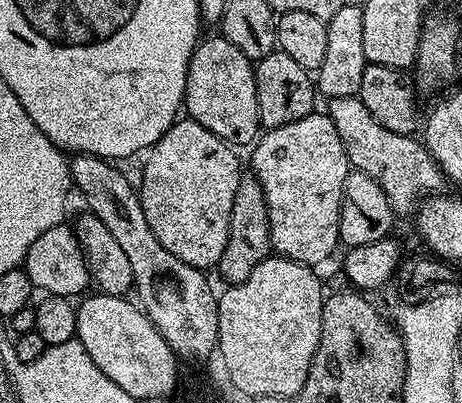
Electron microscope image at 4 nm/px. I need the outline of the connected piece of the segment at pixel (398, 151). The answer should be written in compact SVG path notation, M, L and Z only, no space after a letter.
M357 96L330 100L328 106L330 121L332 126L336 126L336 134L340 134L340 142L344 142L351 169L376 178L376 182L380 182L380 190L388 194L388 202L399 217L406 216L409 212L411 215L417 209L420 198L443 191L443 174L421 139L384 130L384 126L380 126L380 122L376 122L376 118L368 114L368 106L364 106L364 102Z

